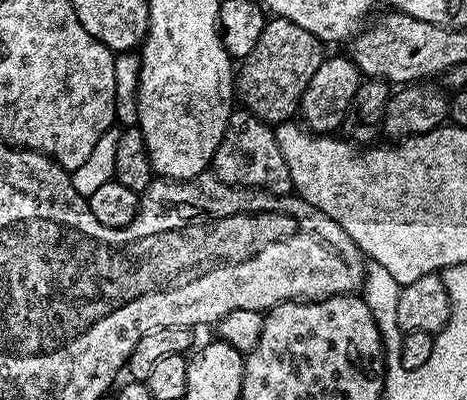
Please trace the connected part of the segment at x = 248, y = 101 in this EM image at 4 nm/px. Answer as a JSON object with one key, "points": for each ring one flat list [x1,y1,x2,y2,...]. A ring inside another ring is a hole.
{"points":[[275,16,269,17,262,28,262,36,258,36,258,44,254,44,254,52,242,59,238,73,234,78,234,90,242,101,243,109,250,111,256,118,269,124,283,124,297,117,300,101,310,84,314,72,318,72,318,64,326,57,325,43,315,38,306,28,294,24,294,20,286,20]]}

